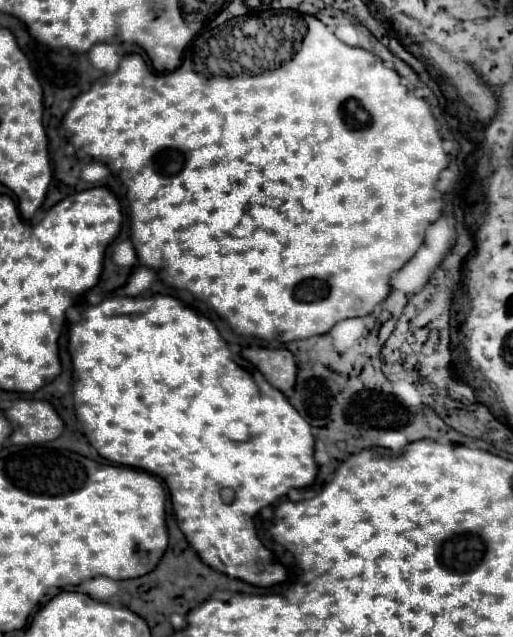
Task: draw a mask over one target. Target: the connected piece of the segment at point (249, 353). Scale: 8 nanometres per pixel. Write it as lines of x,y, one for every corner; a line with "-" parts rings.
245,347
241,355
251,361
259,371
263,371
265,379
277,387
279,391
289,391
297,377
297,363
291,351
287,349
265,349
265,347

